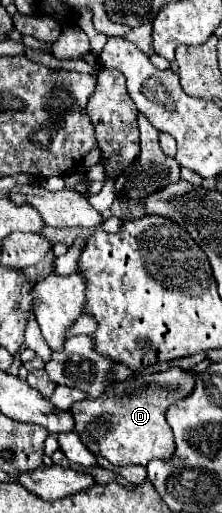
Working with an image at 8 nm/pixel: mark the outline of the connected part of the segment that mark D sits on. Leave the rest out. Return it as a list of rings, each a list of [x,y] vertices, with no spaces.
[[[168,368],[164,372],[140,370],[136,372],[136,378],[118,382],[118,390],[114,390],[114,394],[106,394],[106,398],[84,398],[80,402],[74,402],[68,410],[74,416],[74,430],[90,452],[100,454],[116,466],[146,466],[156,458],[166,460],[174,452],[174,440],[166,422],[166,410],[170,404],[190,394],[196,378],[198,374],[184,372],[180,368]]]

